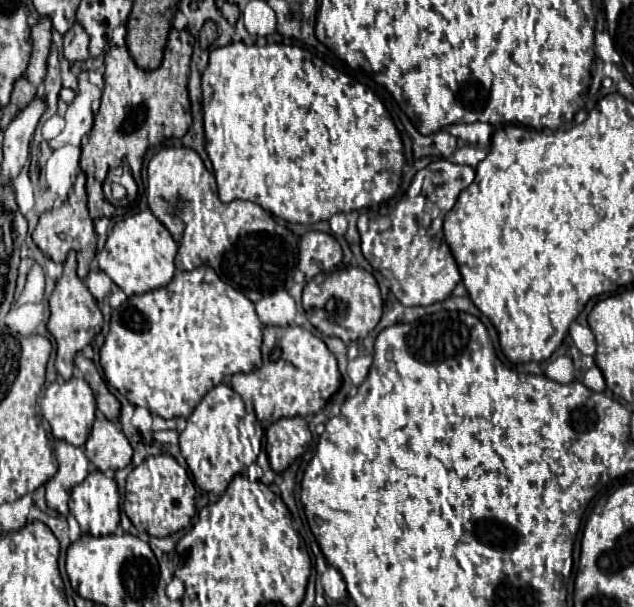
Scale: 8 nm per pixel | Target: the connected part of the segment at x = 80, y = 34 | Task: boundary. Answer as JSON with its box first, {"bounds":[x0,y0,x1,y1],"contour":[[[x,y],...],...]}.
{"bounds":[64,22,90,62],"contour":[[[74,22],[72,28],[64,34],[64,56],[70,62],[86,60],[90,56],[88,54],[88,42],[90,42],[90,36],[86,34],[84,26],[80,22]]]}

